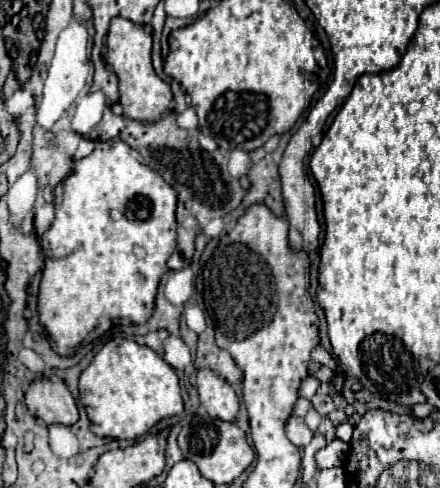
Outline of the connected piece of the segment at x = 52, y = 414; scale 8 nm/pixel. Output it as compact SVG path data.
M37 379L25 391L25 403L33 417L39 417L45 425L75 425L79 421L79 409L67 385L63 381Z

